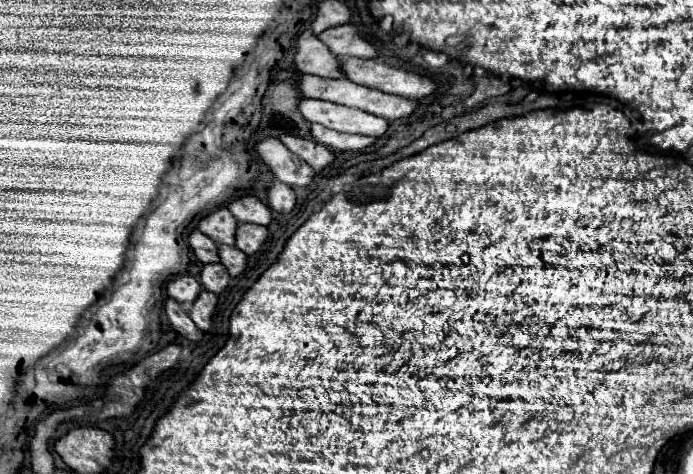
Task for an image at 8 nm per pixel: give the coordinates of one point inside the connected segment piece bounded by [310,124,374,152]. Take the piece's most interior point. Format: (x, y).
(340, 141)

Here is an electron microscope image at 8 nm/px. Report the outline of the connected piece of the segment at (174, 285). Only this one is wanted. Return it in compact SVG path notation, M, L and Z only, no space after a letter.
M178 274L166 284L166 294L178 302L192 302L200 292L200 284L190 274Z

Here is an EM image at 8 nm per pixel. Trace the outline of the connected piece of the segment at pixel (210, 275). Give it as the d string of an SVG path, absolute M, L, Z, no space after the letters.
M212 262L212 264L204 266L200 278L202 278L202 286L214 294L222 292L230 282L230 274L228 274L228 270L224 270L224 264L220 264L220 262Z

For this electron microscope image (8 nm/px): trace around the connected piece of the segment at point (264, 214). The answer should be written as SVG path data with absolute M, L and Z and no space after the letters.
M242 194L230 200L226 206L238 222L256 222L256 224L266 224L266 226L270 224L270 208L252 194Z

